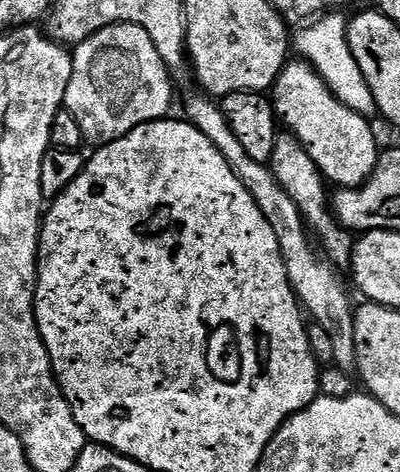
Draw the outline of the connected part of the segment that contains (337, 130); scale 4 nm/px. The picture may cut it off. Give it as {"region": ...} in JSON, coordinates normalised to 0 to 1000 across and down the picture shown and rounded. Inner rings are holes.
{"region":[[[733,125],[705,146],[678,191],[683,233],[710,271],[735,284],[803,356],[815,386],[858,400],[905,392],[943,352],[948,314],[925,250],[878,235],[823,189],[793,148],[760,125]]]}

